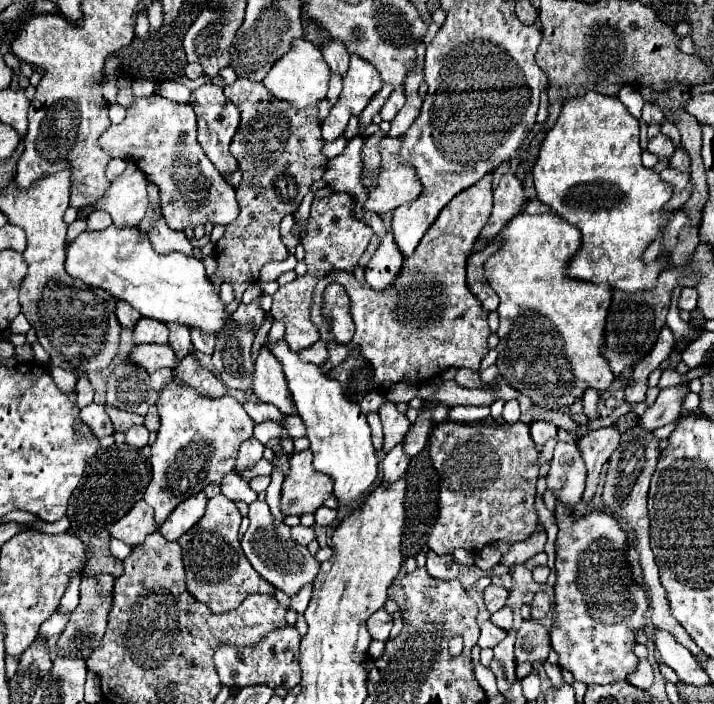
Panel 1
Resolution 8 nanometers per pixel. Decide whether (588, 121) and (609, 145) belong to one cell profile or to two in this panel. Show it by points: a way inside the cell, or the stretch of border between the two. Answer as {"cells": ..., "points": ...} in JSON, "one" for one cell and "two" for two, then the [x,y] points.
{"cells":"one","points":[[602,131]]}

